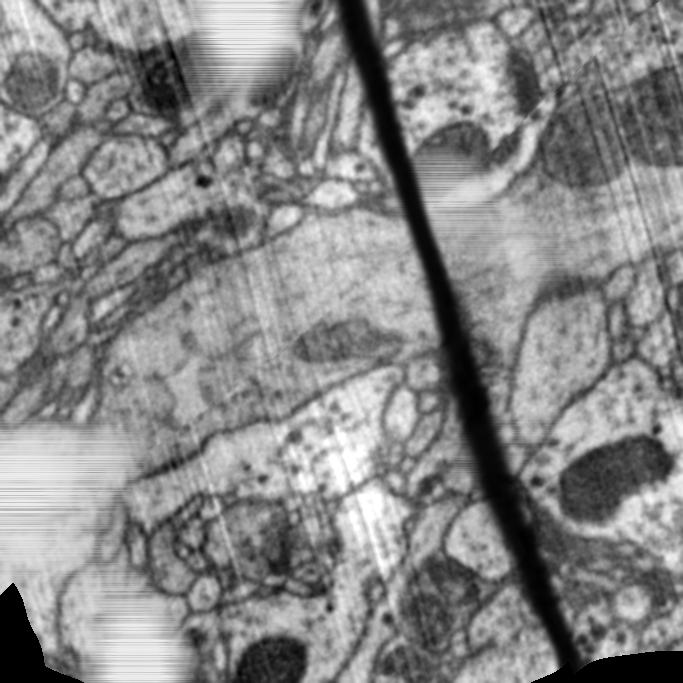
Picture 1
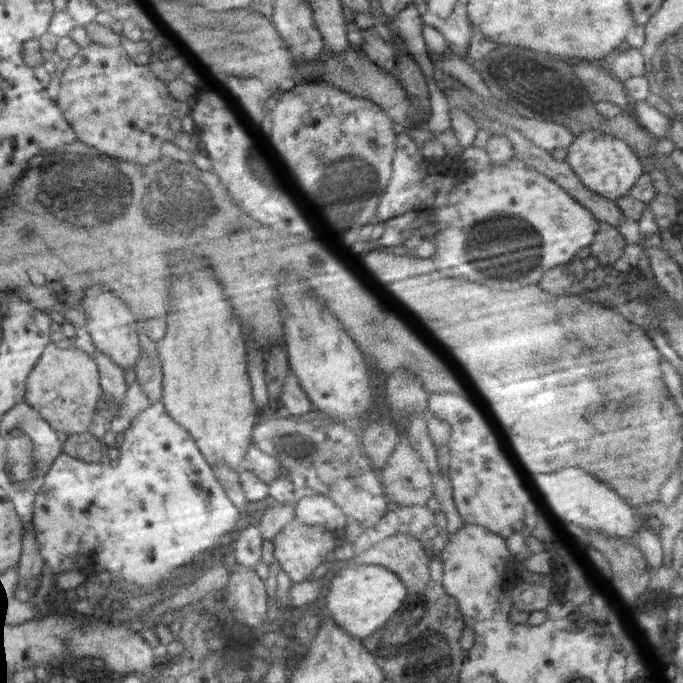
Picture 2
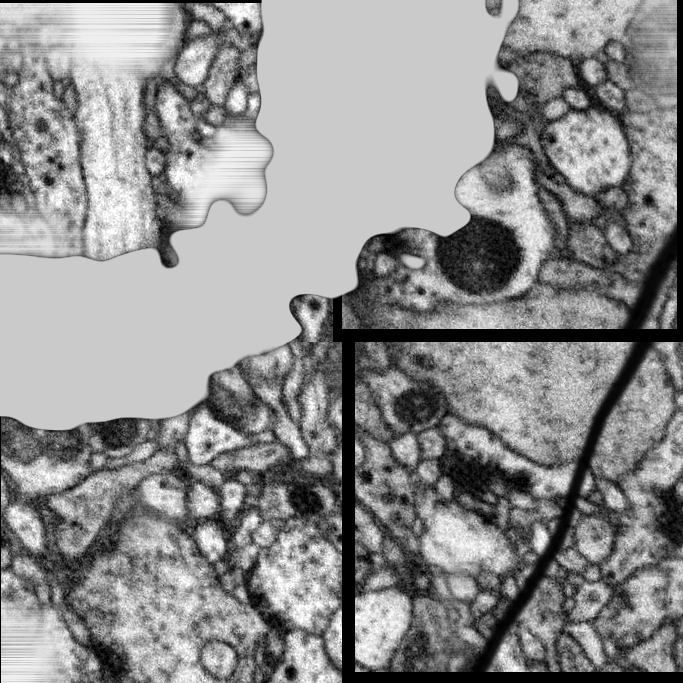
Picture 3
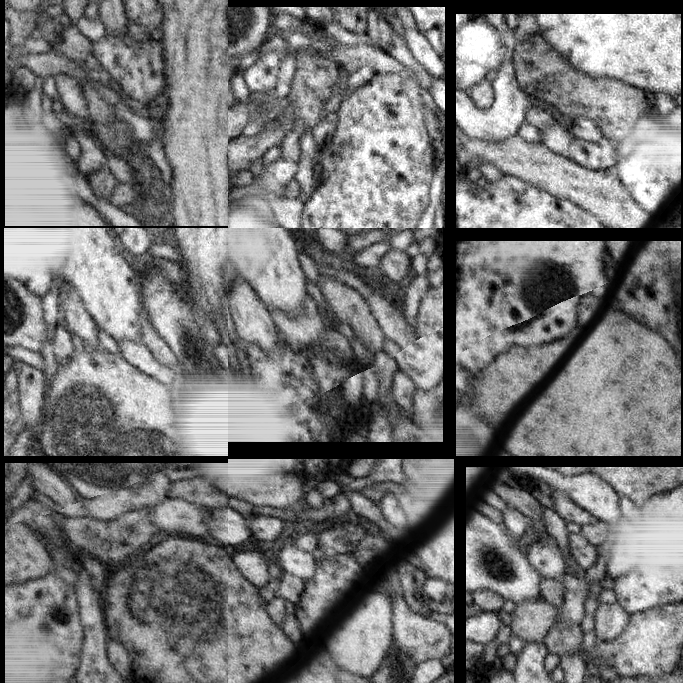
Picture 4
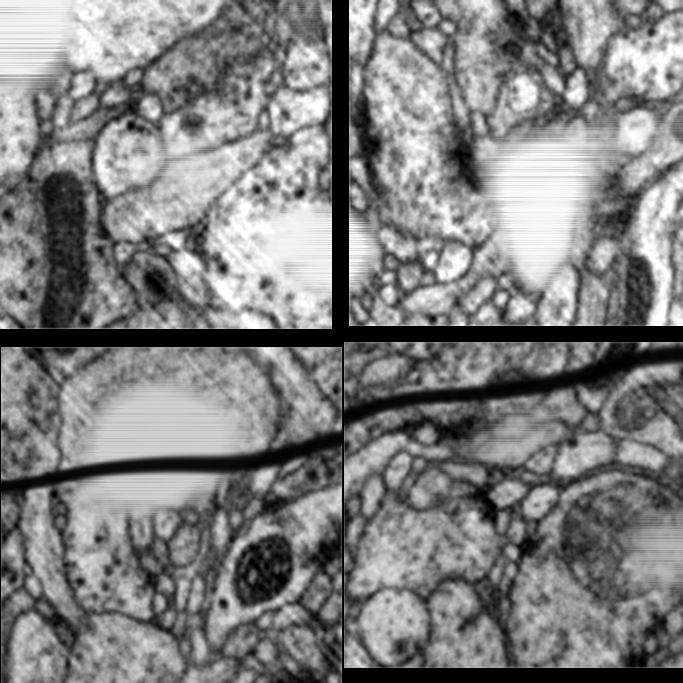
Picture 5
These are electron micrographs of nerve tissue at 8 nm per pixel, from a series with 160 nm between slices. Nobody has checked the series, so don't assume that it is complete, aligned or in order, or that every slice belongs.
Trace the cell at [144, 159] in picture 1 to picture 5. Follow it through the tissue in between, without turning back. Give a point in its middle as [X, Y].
[129, 153]

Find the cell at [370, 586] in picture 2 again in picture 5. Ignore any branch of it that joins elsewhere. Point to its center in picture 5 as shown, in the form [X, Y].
[395, 624]

